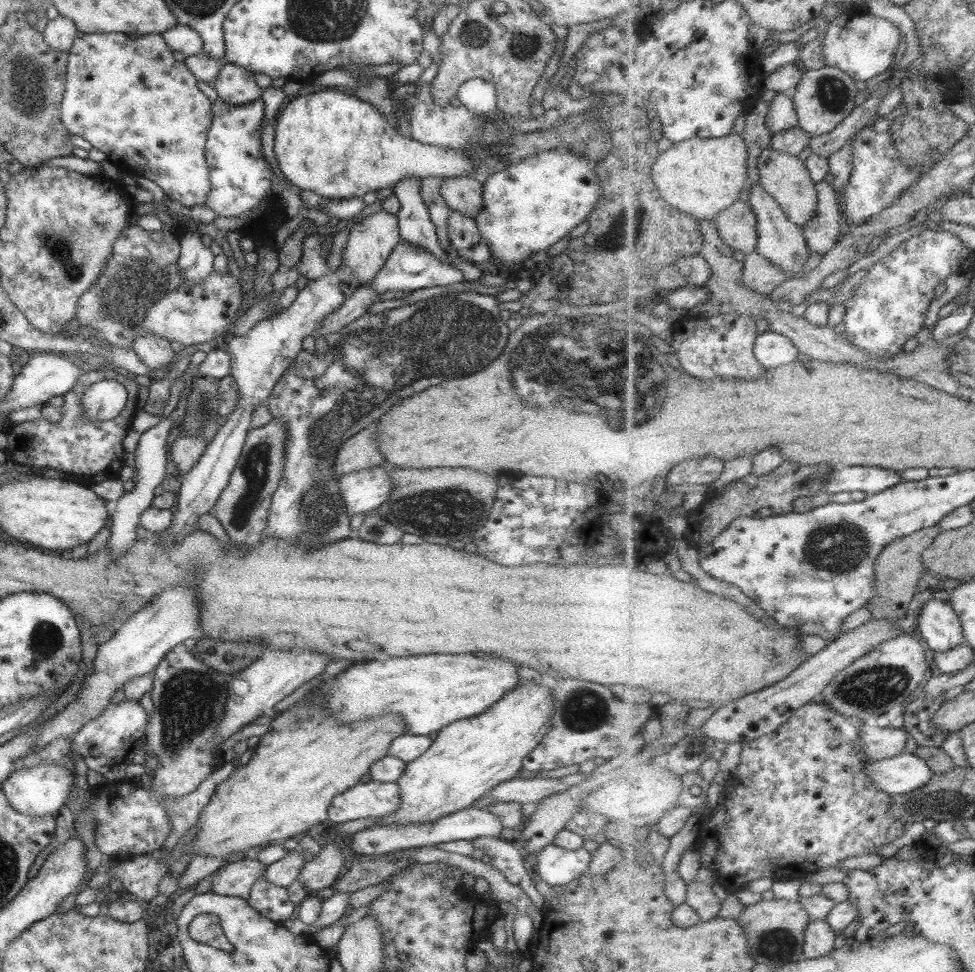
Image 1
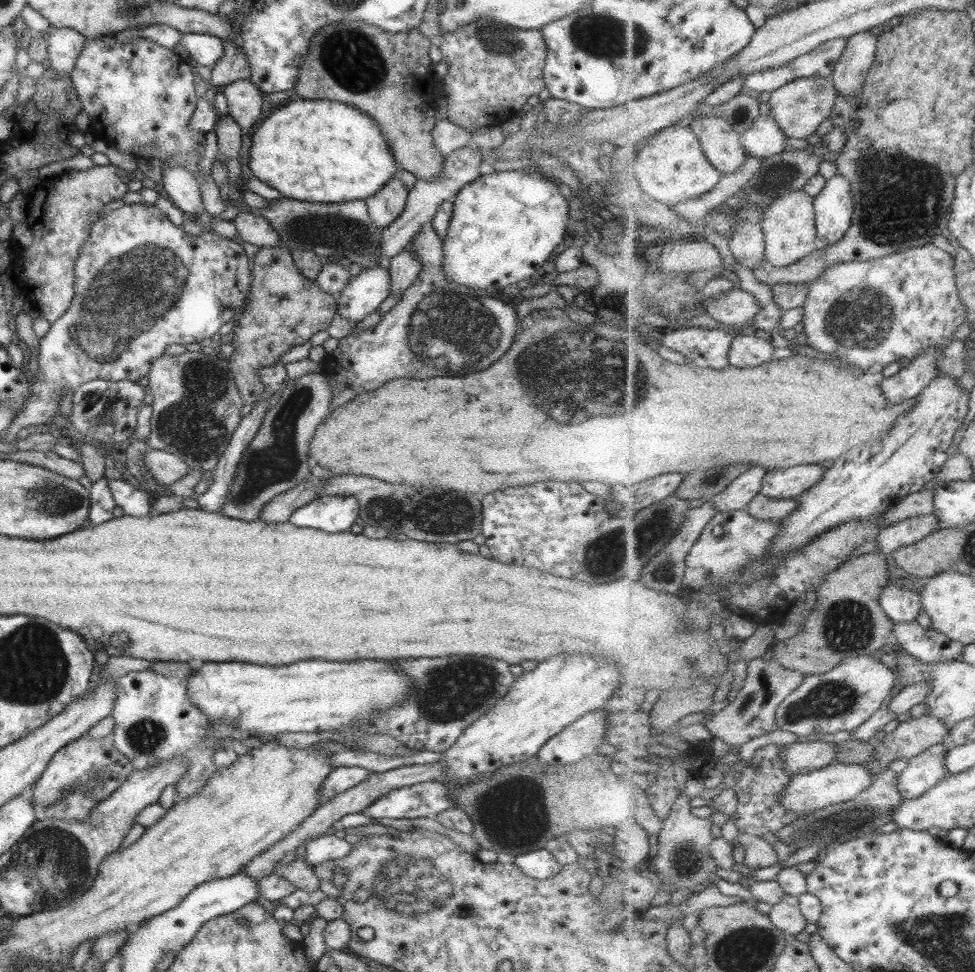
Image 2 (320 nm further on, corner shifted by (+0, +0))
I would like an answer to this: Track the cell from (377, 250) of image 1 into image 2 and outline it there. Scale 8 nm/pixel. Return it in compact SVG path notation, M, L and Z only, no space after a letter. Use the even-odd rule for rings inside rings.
M398 174L393 175L374 195L364 201L367 216L375 228L387 228L403 212L406 204L407 187L399 180Z

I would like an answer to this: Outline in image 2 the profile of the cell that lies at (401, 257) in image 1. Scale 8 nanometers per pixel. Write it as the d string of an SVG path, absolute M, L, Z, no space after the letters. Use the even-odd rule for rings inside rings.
M384 266L361 271L337 292L336 313L349 320L359 322L369 313L378 310L381 301L389 295L389 275Z

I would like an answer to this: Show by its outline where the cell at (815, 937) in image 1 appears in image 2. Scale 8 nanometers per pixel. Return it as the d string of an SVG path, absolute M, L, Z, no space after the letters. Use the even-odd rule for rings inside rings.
M785 895L768 914L774 925L789 934L801 934L808 920L800 908L800 900L793 895Z

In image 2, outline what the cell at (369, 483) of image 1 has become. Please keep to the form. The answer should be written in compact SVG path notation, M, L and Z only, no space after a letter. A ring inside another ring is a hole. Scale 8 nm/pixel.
M320 496L296 508L288 523L333 534L349 531L349 526L358 522L357 518L358 504L354 496Z

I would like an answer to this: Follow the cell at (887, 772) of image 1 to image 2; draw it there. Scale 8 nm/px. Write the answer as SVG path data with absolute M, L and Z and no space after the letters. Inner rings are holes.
M833 763L821 770L795 775L790 780L789 787L786 788L786 794L782 796L782 804L787 807L787 810L792 810L797 814L806 814L807 812L810 814L832 804L847 802L855 798L873 784L876 776L877 773L870 772L870 768L866 764Z

